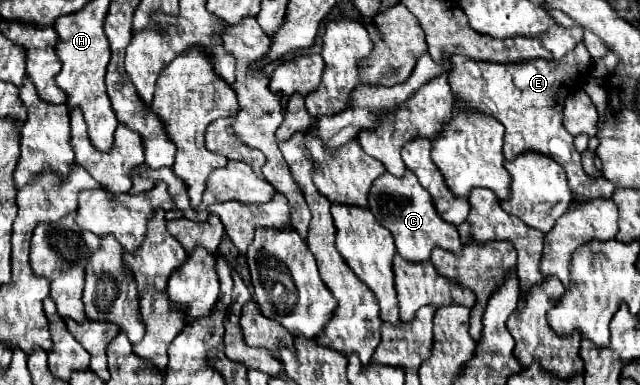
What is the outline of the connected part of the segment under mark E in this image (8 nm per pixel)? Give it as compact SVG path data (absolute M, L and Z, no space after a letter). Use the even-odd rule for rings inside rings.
M577 44L559 60L533 59L519 63L475 62L455 54L449 84L455 96L469 108L495 116L505 126L505 154L513 158L525 150L535 150L559 162L569 178L573 198L611 198L615 186L603 176L589 178L581 166L581 156L573 146L573 136L563 128L563 104L569 90L575 90L581 74L589 70L591 56L585 44Z

